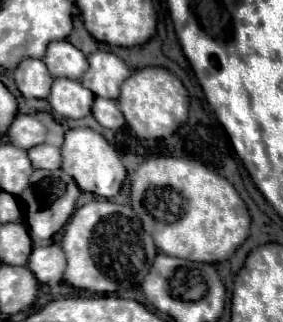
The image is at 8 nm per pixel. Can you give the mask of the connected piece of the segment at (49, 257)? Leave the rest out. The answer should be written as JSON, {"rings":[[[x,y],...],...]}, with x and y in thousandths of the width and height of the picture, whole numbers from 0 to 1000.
{"rings":[[[166,761],[166,767],[124,767],[95,829],[124,848],[138,879],[201,885],[223,866],[230,835],[230,792],[208,761]]]}

